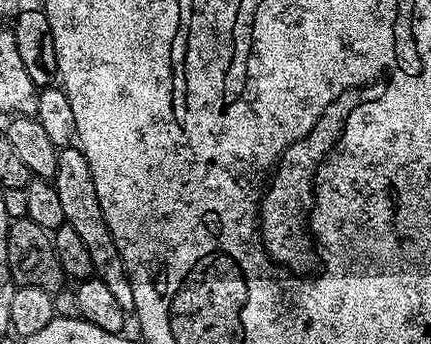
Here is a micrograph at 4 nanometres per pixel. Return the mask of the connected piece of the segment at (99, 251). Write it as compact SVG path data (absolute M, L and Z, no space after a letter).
M72 144L59 150L57 172L53 181L57 188L57 197L61 200L64 223L71 226L77 232L77 236L81 236L85 248L89 248L94 275L108 286L109 292L113 292L117 304L121 304L123 311L128 316L134 315L135 305L133 304L131 281L127 279L123 258L115 246L115 241L111 238L111 231L107 229L107 222L103 218L100 201L97 199L97 192L93 184L93 176L89 172L89 160L85 160L83 151L79 149L78 145Z

